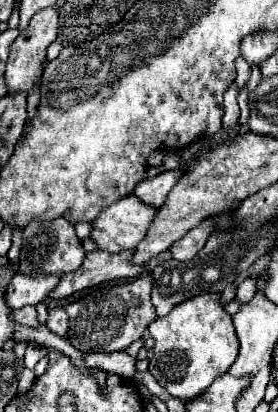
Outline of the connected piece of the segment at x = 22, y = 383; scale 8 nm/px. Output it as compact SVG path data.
M26 367L23 368L21 378L19 378L18 393L24 393L31 388L36 375L33 370Z

